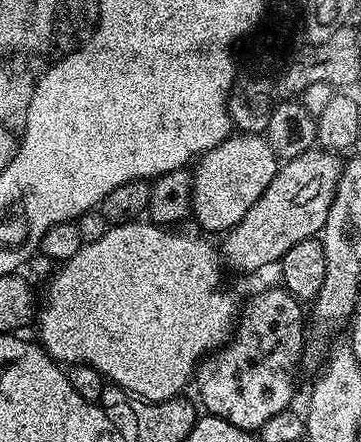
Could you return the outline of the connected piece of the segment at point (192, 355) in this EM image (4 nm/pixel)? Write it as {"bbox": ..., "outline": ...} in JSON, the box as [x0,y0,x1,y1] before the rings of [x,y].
{"bbox":[36,219,240,403],"outline":[[[139,219],[129,221],[123,225],[110,225],[104,235],[95,241],[87,241],[72,255],[72,259],[61,262],[58,274],[50,281],[50,286],[46,289],[46,306],[39,308],[36,313],[36,325],[38,321],[38,337],[47,355],[54,358],[59,363],[72,365],[90,365],[96,371],[100,371],[107,382],[118,386],[119,390],[135,393],[138,399],[146,403],[156,401],[167,401],[179,396],[183,392],[186,380],[195,376],[198,362],[208,353],[213,353],[215,349],[231,340],[236,329],[236,318],[240,313],[239,302],[234,302],[234,297],[230,293],[225,293],[222,289],[214,289],[222,281],[222,269],[224,261],[220,256],[216,245],[213,245],[205,236],[193,237],[190,233],[174,233],[173,228],[163,227],[154,224],[149,219]]]}

